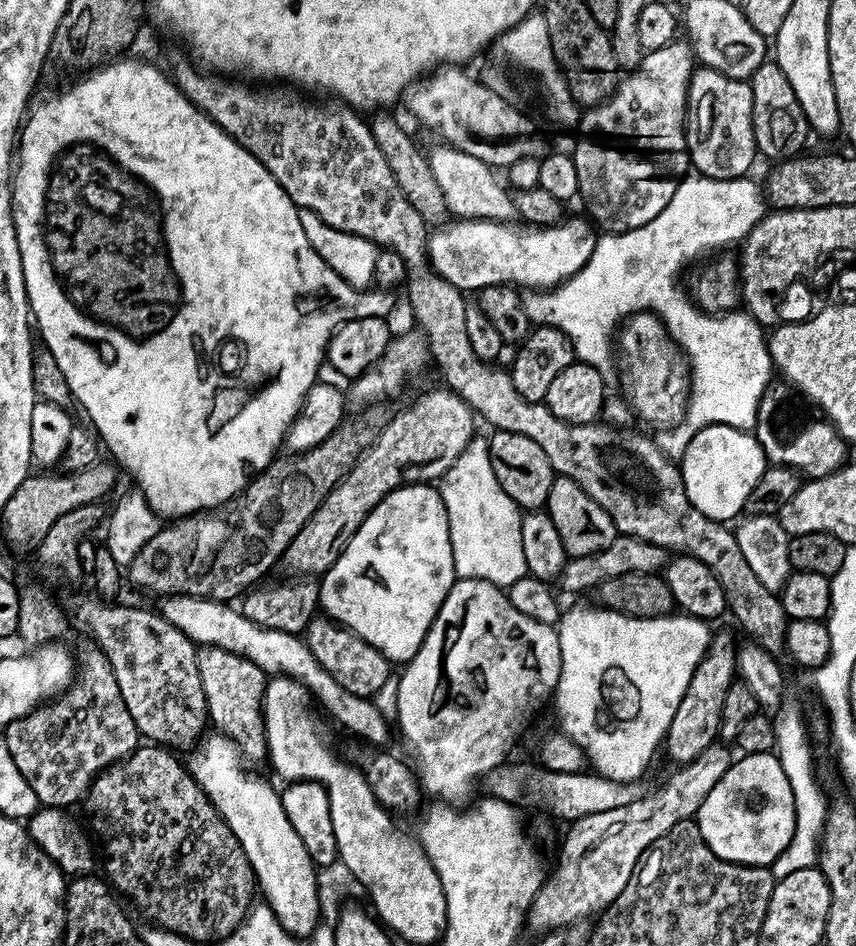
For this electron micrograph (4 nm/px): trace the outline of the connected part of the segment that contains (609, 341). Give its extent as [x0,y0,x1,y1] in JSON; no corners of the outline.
[523,174,774,456]

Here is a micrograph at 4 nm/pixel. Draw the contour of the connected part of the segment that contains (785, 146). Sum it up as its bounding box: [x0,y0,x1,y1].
[752,62,810,162]

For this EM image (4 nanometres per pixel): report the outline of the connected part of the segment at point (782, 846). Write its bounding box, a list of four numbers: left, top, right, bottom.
[694,751,796,868]

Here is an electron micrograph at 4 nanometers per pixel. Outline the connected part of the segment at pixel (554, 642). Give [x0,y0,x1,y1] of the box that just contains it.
[396,579,562,806]

